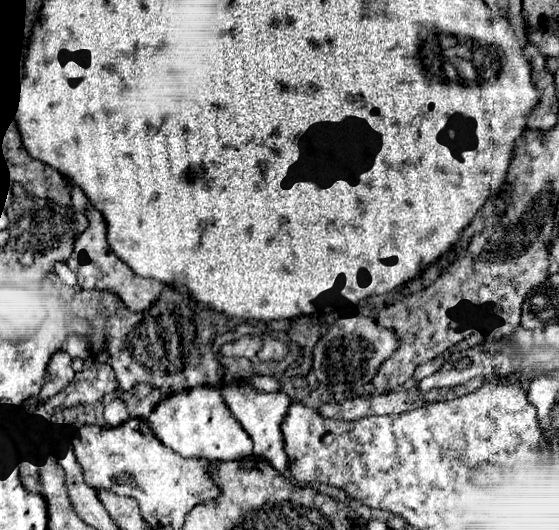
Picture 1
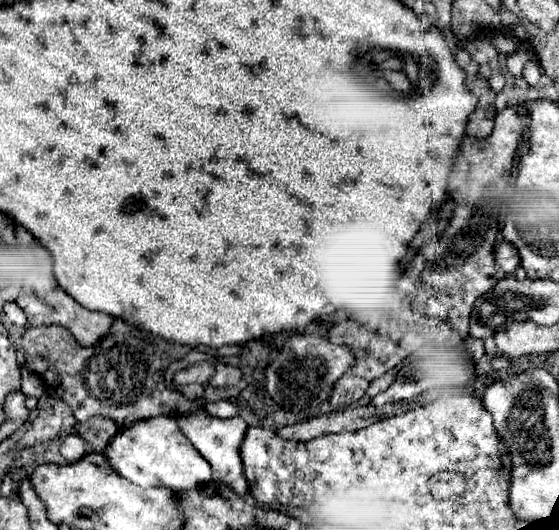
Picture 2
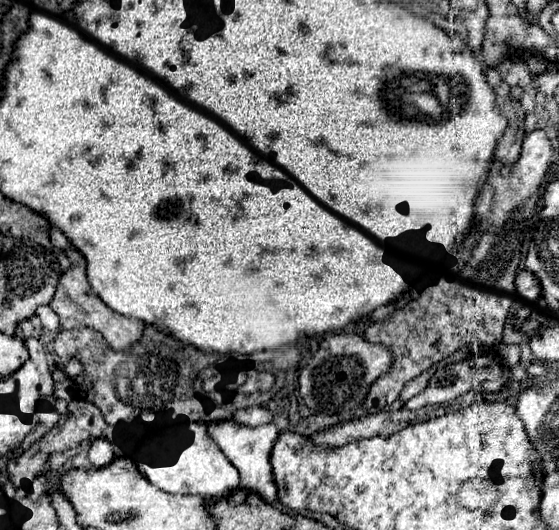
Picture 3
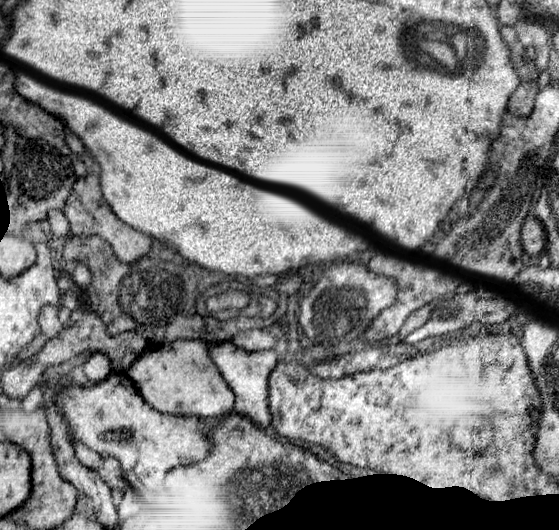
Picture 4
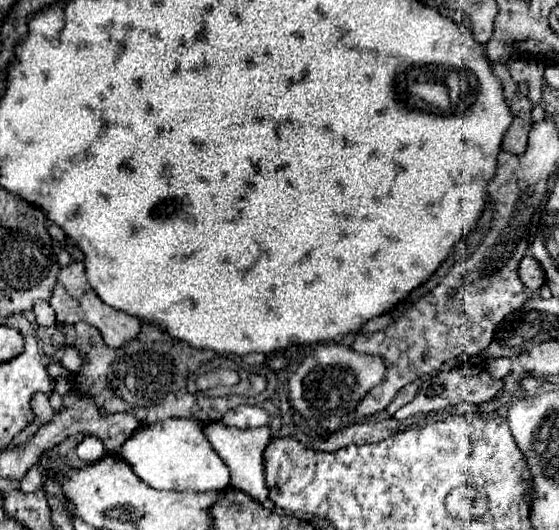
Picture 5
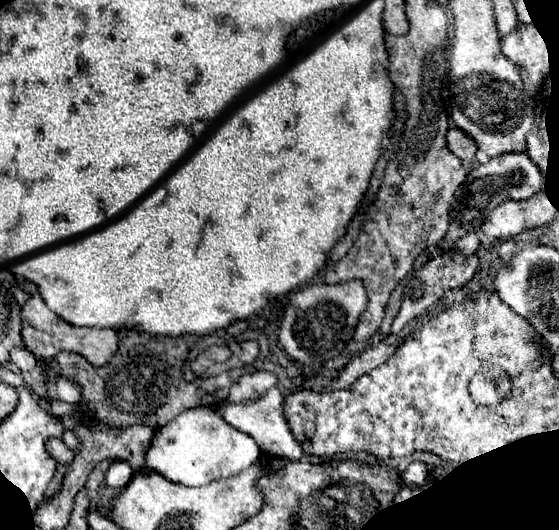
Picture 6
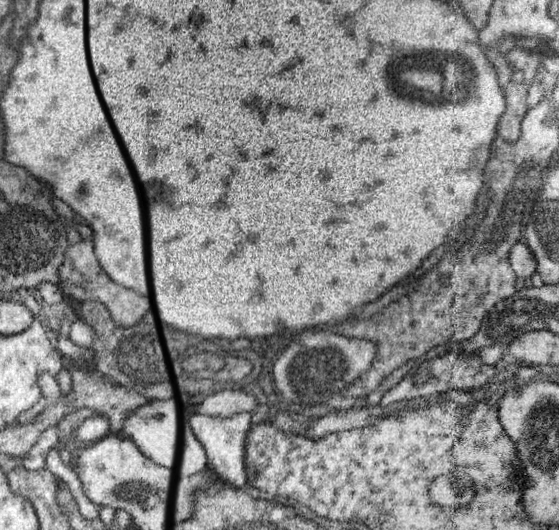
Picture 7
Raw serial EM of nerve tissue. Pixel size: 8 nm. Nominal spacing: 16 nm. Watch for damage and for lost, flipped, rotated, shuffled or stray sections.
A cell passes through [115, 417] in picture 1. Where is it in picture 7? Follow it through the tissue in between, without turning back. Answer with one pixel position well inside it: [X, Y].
[95, 428]

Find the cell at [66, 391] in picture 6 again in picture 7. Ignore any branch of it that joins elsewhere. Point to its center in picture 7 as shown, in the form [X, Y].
[81, 335]

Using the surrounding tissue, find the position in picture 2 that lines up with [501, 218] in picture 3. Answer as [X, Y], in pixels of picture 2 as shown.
[477, 190]

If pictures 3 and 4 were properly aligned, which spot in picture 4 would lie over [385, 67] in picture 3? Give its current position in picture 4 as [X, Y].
[405, 10]

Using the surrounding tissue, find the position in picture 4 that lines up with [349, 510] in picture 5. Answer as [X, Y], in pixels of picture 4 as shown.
[352, 439]

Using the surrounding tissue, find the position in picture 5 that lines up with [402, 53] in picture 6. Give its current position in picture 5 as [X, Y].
[510, 171]

